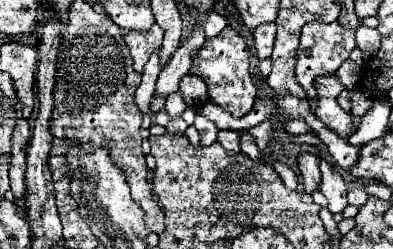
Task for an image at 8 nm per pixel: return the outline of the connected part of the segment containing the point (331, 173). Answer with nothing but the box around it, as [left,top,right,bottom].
[319,159,347,213]

